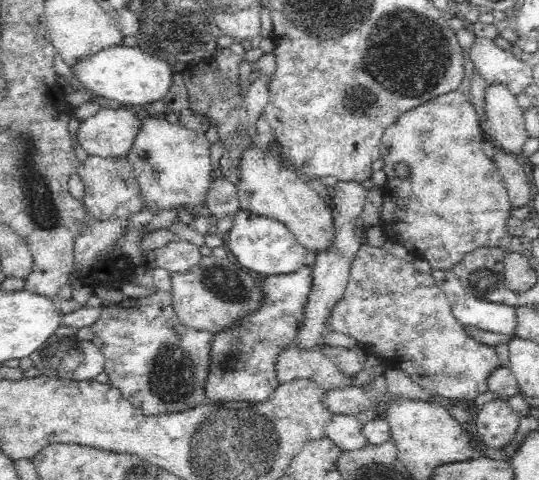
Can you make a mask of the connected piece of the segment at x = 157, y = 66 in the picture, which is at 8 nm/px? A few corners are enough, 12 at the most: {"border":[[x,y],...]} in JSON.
{"border":[[106,48],[74,77],[130,106],[163,100],[174,69],[141,48]]}

